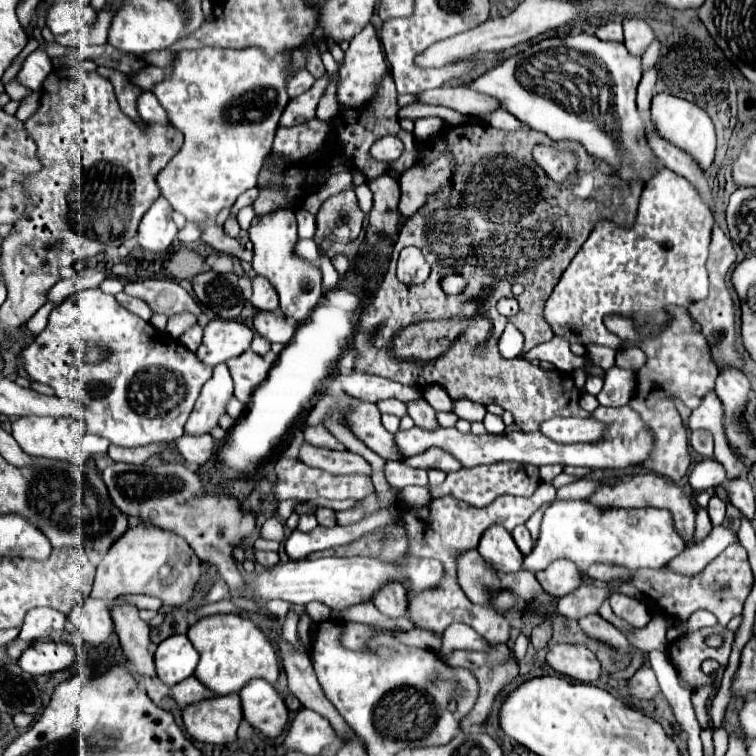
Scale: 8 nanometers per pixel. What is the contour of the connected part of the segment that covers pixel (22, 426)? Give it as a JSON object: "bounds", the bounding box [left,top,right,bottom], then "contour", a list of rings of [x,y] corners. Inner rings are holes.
{"bounds":[13,415,83,461],"contour":[[[27,415],[13,421],[13,437],[27,455],[79,461],[79,441],[83,437],[81,425],[73,417],[37,417]]]}

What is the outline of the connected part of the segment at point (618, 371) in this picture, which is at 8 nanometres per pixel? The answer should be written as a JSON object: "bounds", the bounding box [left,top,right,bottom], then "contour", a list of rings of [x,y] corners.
{"bounds":[597,367,635,405],"contour":[[[611,367],[607,371],[607,383],[601,389],[601,393],[597,395],[597,401],[601,405],[627,405],[635,393],[635,375],[633,371],[625,371],[621,367]]]}

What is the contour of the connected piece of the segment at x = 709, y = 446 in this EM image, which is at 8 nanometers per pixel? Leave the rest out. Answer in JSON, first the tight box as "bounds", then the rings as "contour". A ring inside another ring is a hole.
{"bounds":[689,429,713,457],"contour":[[[705,429],[693,431],[689,435],[689,445],[703,457],[713,457],[713,435]]]}

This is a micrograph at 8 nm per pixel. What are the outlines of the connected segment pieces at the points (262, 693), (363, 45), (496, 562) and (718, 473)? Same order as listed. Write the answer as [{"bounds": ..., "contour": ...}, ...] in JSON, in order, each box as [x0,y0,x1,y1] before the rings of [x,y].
[{"bounds":[241,679,289,737],"contour":[[[251,679],[241,689],[243,717],[267,737],[279,737],[287,725],[289,709],[277,689],[265,679]]]},{"bounds":[337,23,387,107],"contour":[[[371,23],[365,25],[363,31],[351,39],[343,61],[345,63],[339,65],[339,71],[337,71],[337,101],[347,103],[351,107],[359,107],[363,105],[363,101],[367,101],[367,93],[371,93],[371,85],[375,85],[375,81],[379,81],[379,77],[387,73],[387,63],[381,51],[381,43]]]},{"bounds":[477,529,523,573],"contour":[[[487,529],[479,541],[477,551],[495,571],[517,573],[523,569],[523,555],[519,549],[515,549],[515,541],[505,529]]]},{"bounds":[689,459,727,491],"contour":[[[703,459],[699,461],[693,471],[689,473],[689,485],[693,487],[693,491],[707,491],[717,487],[719,483],[723,483],[727,479],[725,469],[719,461],[715,459]]]}]

